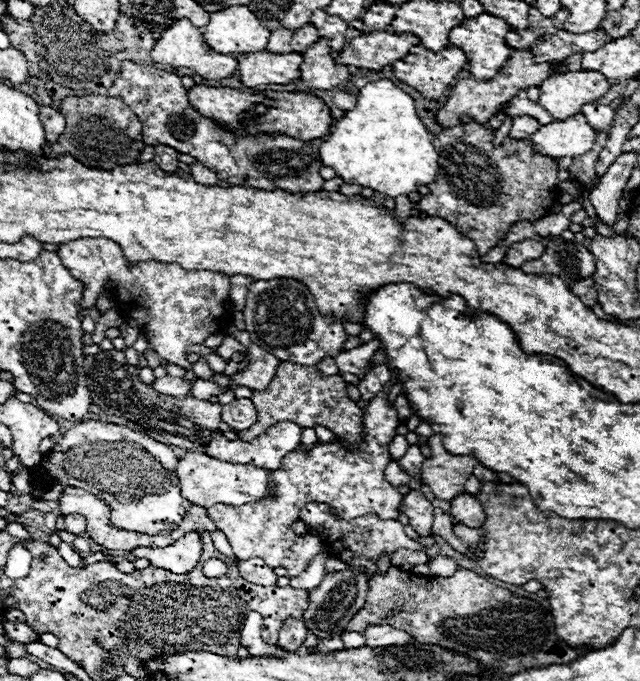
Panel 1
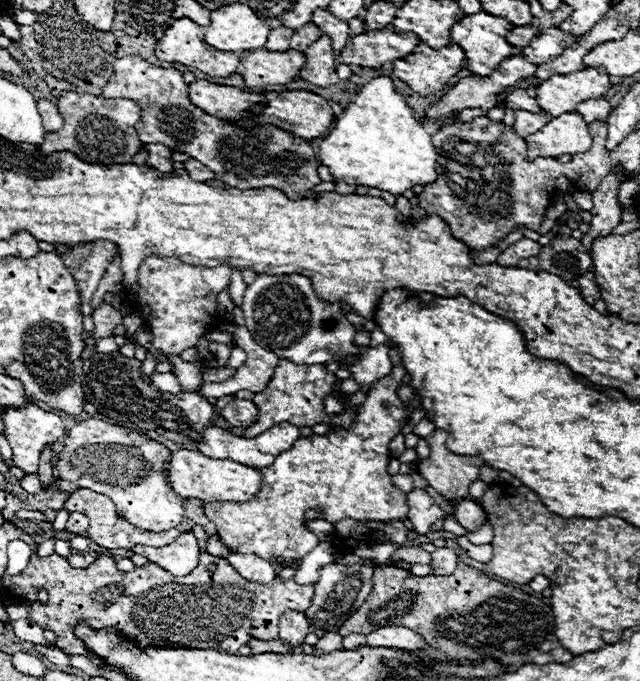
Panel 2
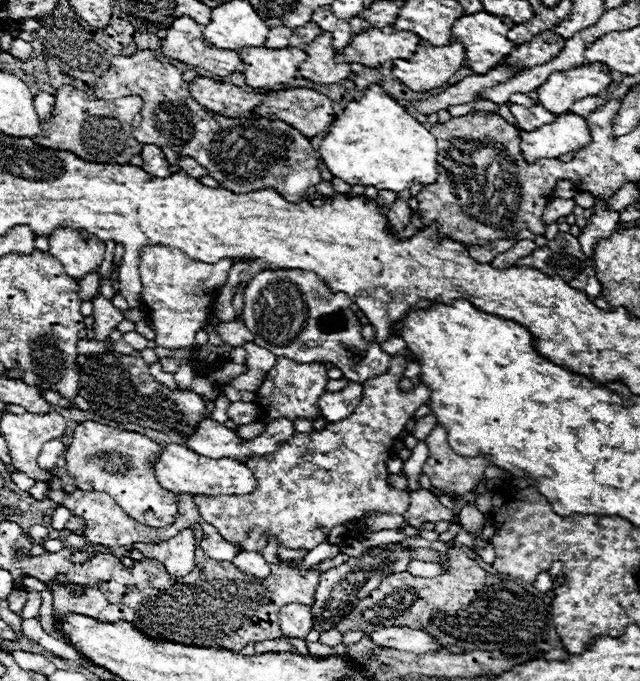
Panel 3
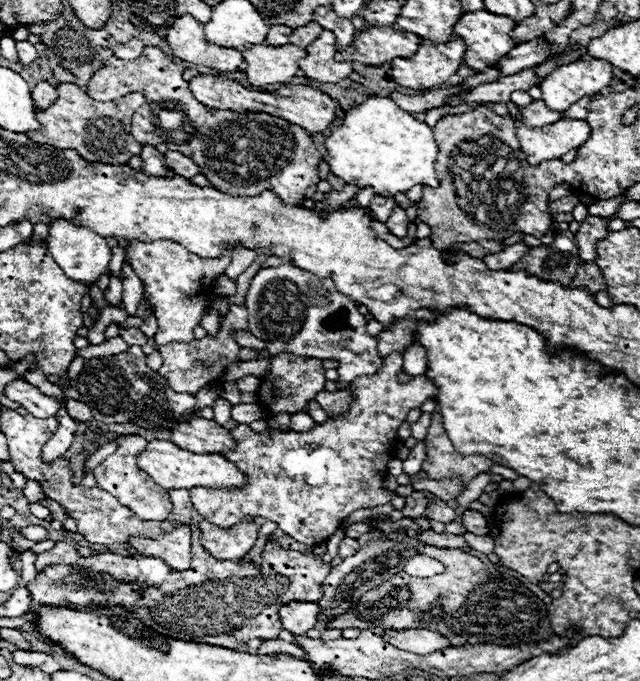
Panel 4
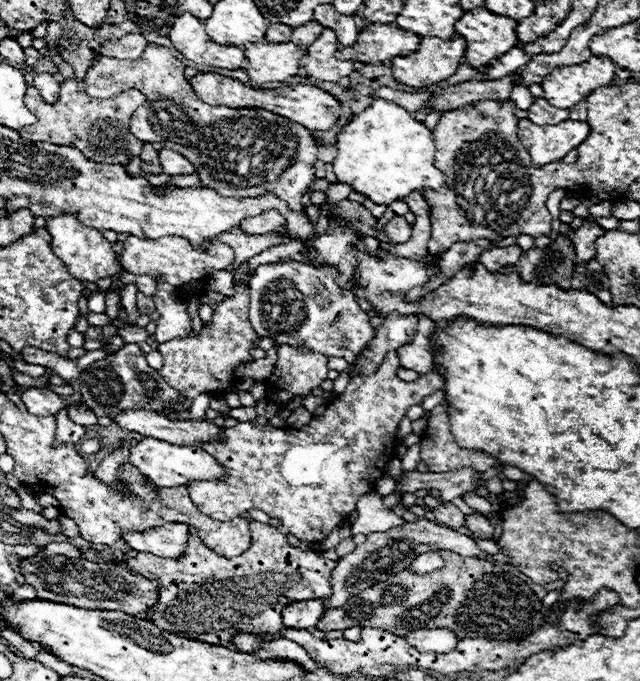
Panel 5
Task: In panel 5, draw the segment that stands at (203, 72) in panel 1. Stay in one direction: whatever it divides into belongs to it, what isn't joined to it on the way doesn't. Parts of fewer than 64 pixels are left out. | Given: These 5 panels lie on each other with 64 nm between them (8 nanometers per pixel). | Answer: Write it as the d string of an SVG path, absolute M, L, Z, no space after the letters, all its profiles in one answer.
M184 12L182 16L176 18L174 26L168 32L168 38L184 58L204 66L238 70L246 62L246 56L240 48L236 46L228 48L212 42L210 36L206 34L204 22L190 12Z

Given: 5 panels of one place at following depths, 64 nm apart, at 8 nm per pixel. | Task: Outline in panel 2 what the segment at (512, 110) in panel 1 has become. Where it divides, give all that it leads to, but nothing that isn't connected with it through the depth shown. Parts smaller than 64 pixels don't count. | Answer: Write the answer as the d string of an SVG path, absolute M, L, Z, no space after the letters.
M512 92L508 96L508 100L504 102L504 106L516 110L516 108L524 108L530 112L540 112L540 106L536 104L536 98L530 98L526 92Z

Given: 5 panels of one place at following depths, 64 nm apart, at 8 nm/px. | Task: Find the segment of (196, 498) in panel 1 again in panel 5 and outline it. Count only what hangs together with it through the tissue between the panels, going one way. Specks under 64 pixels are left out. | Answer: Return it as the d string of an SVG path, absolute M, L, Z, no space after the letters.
M144 438L140 440L136 446L130 448L130 462L144 474L148 476L154 484L166 488L166 486L186 486L192 480L210 480L210 478L220 478L224 476L224 468L220 468L220 464L216 460L212 460L212 456L208 456L208 452L204 452L202 448L194 448L194 446L176 446L176 444L168 444L156 438Z

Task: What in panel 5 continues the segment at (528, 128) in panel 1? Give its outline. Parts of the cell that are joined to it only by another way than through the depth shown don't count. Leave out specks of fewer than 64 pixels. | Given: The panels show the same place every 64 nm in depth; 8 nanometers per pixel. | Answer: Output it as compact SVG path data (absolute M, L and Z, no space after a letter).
M536 98L528 108L528 118L534 124L560 124L570 118L570 112L566 108L554 108L546 98Z

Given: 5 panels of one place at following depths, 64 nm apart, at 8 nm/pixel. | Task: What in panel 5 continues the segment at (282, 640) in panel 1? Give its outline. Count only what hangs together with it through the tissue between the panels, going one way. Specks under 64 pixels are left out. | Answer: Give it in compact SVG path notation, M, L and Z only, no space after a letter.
M300 600L282 612L286 628L314 628L324 612L324 600Z

